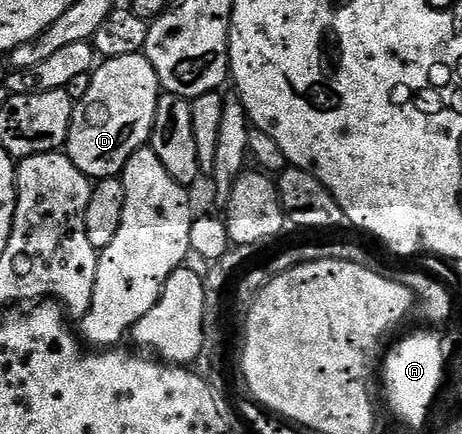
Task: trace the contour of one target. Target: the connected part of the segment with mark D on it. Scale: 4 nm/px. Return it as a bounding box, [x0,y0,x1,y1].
[66,52,162,180]

